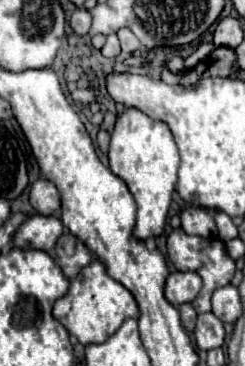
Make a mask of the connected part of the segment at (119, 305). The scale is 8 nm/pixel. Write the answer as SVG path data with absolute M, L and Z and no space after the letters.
M94 258L80 274L70 282L68 294L56 300L54 318L78 338L80 344L96 344L110 338L126 318L138 318L138 306L134 296L116 280L106 274L102 260Z

